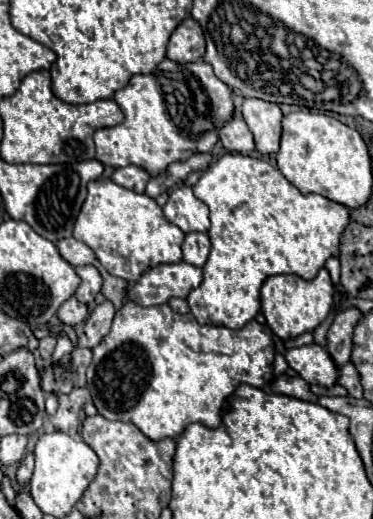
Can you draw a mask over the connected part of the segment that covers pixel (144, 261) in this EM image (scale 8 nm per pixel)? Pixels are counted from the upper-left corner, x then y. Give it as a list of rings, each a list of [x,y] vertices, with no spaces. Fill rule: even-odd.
[[[95,180],[87,190],[89,194],[75,220],[73,236],[95,252],[97,260],[109,274],[133,284],[141,274],[159,264],[175,264],[183,260],[181,246],[185,234],[163,216],[163,210],[153,198],[117,186],[111,180]]]

